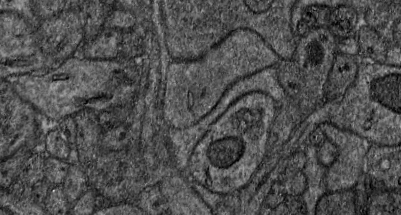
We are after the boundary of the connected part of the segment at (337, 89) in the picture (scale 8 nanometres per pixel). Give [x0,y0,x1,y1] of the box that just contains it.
[325,53,358,100]

